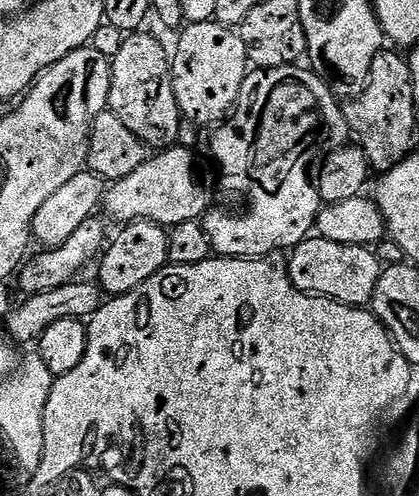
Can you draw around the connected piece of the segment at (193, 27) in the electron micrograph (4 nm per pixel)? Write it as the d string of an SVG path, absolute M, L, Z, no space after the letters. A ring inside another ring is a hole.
M214 20L190 23L179 36L175 50L173 46L170 63L171 83L177 96L180 115L191 122L218 123L226 119L235 101L239 99L243 82L249 73L247 53L241 36L232 27L222 26Z

